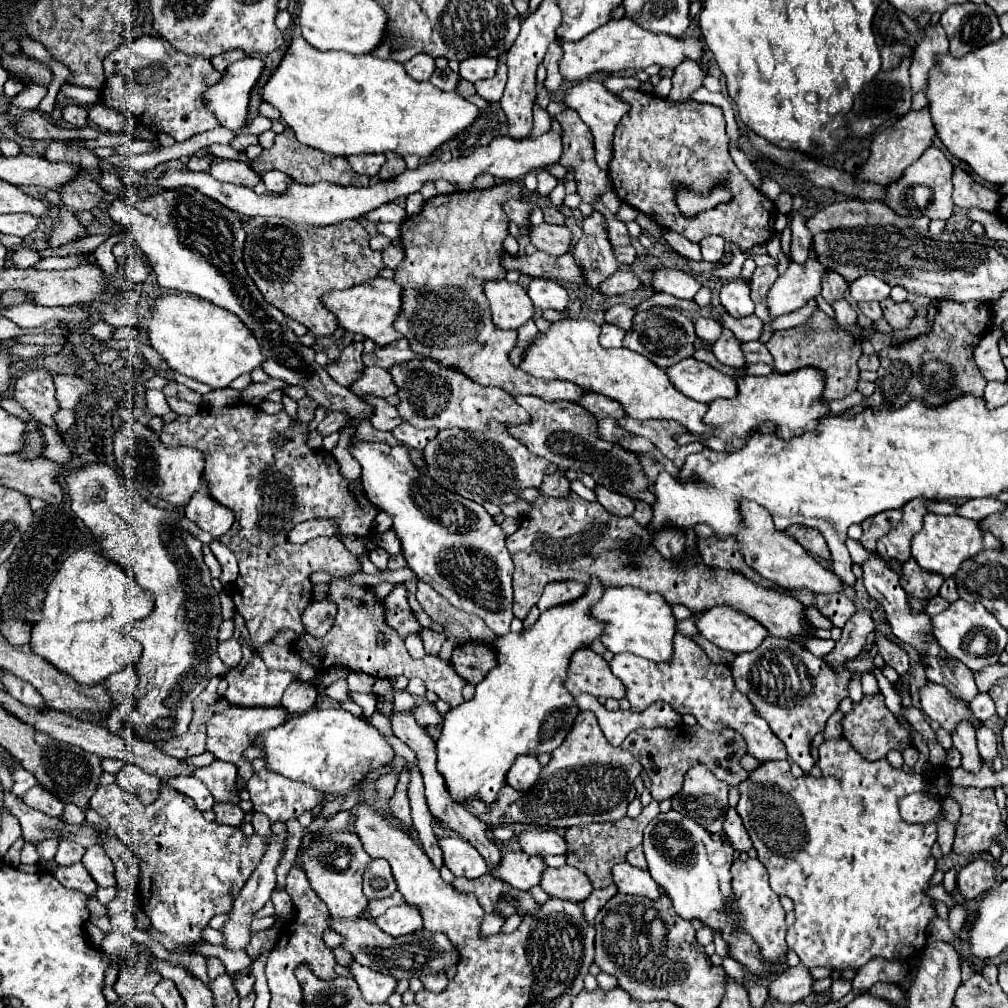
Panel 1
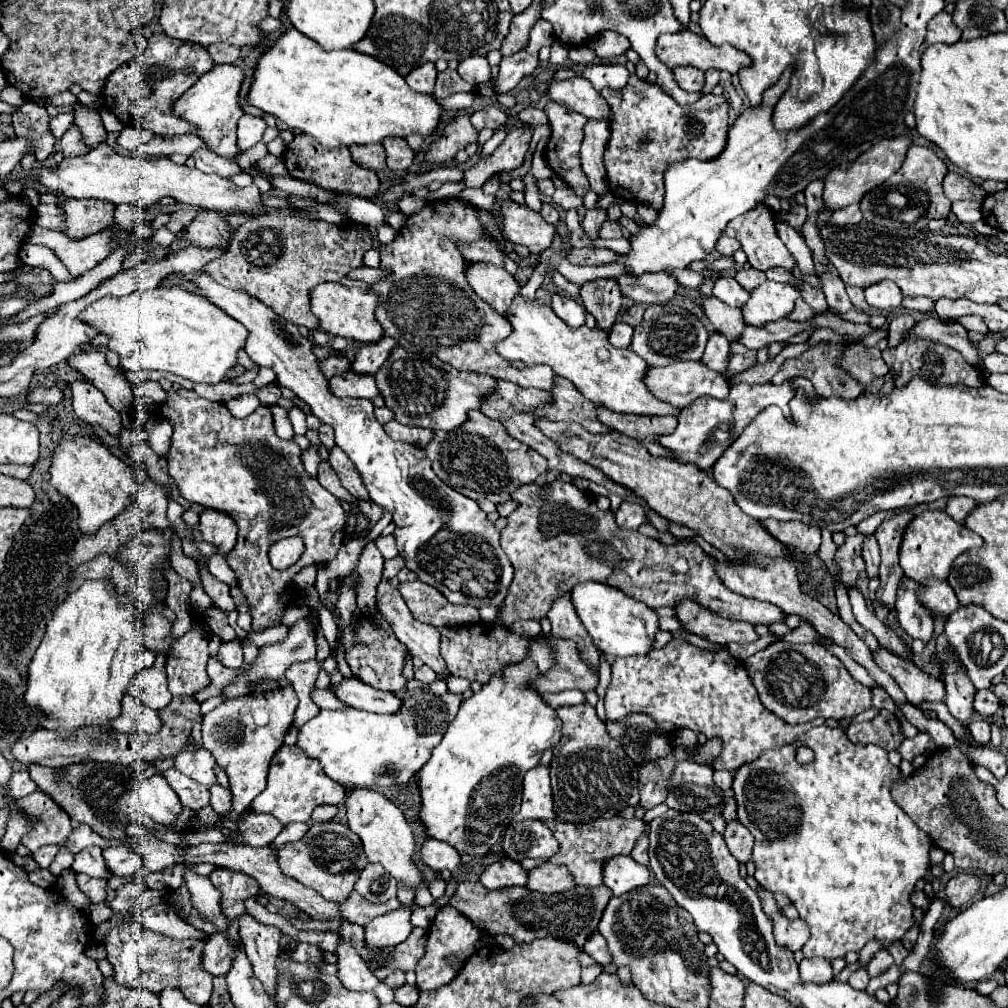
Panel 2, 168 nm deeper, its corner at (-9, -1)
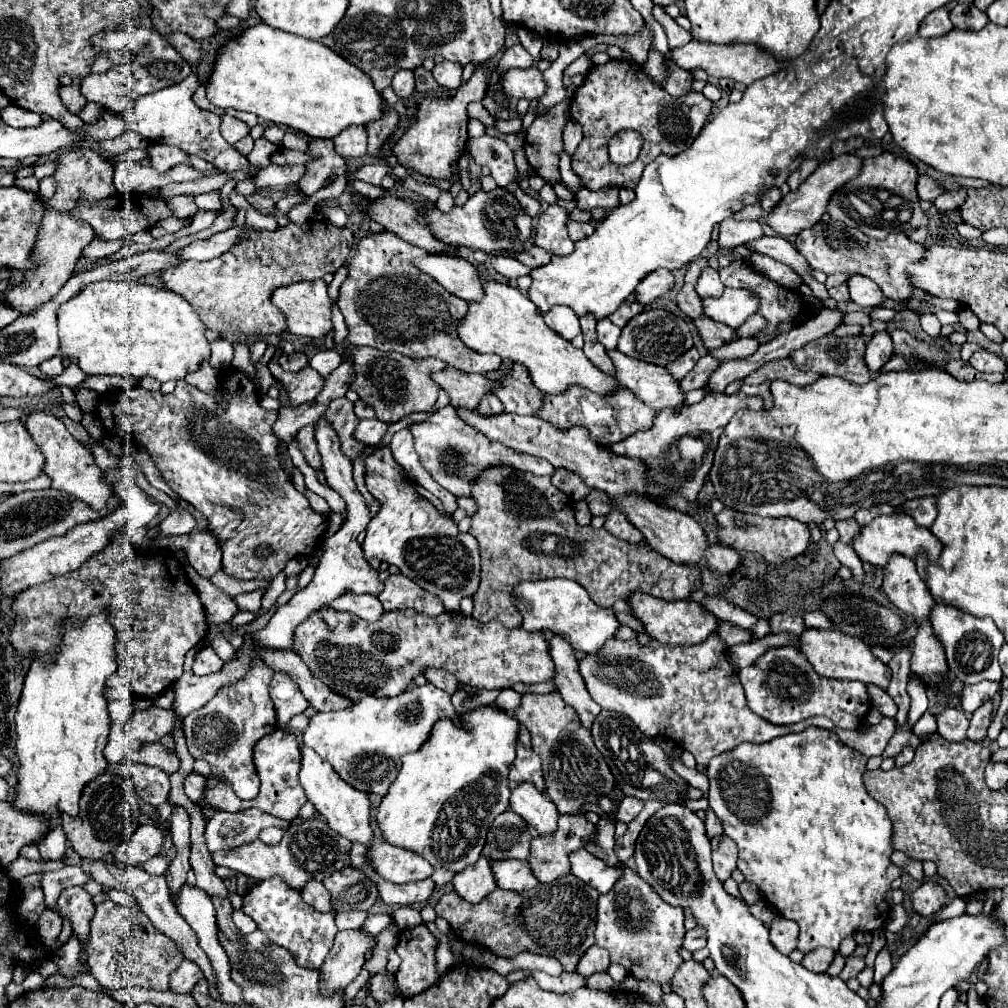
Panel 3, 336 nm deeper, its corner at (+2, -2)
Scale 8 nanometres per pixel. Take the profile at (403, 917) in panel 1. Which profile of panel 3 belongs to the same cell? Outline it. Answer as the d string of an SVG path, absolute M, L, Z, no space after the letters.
M361 930L337 932L335 944L319 968L319 994L331 996L345 990L345 986L353 982L361 972L365 954L375 944L377 940L369 938Z

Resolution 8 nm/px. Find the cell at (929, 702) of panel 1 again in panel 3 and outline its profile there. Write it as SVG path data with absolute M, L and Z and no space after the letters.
M805 628L799 636L799 652L811 662L817 674L839 680L859 680L863 684L875 684L879 688L887 688L891 680L891 670L883 662L879 662L867 644L859 638L843 636L839 630L821 630L821 628Z

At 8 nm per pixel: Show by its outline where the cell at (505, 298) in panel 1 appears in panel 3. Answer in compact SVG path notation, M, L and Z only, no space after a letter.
M435 252L427 254L423 260L413 260L411 264L457 298L471 302L483 296L483 288L479 288L479 270L455 254Z

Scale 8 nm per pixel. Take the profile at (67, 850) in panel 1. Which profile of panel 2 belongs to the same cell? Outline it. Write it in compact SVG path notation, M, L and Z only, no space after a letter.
M86 847L84 851L76 853L74 863L72 863L72 871L86 873L90 877L104 877L104 879L110 877L110 873L106 871L100 847Z

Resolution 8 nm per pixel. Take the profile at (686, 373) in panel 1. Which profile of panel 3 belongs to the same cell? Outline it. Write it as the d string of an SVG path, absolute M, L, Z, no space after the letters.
M611 350L607 354L615 364L617 380L655 412L683 404L685 394L679 392L679 382L671 380L671 374L663 366L635 360L619 350Z

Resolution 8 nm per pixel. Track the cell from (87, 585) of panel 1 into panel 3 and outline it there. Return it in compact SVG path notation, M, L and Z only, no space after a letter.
M105 612L89 616L83 624L65 620L61 628L61 650L51 662L35 660L31 664L15 714L19 768L13 808L45 816L51 822L49 832L61 814L71 818L79 814L83 788L107 768L103 750L109 736L109 712L103 690L107 678L117 670L115 630L107 624Z

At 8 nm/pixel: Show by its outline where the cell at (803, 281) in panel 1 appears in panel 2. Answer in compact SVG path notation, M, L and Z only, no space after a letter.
M764 281L750 293L750 301L742 309L744 319L748 325L756 327L784 319L794 311L796 299L800 299L800 295L802 291L792 283Z

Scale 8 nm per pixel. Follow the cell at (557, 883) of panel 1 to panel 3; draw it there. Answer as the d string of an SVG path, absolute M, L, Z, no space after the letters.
M489 860L493 878L497 888L501 890L531 890L535 888L535 876L531 876L531 868L527 868L527 862L521 860Z

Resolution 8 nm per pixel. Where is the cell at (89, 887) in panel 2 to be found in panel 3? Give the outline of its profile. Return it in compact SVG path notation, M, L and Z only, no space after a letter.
M83 886L65 888L57 900L57 912L71 922L73 934L81 944L89 940L89 922L93 918L95 904Z

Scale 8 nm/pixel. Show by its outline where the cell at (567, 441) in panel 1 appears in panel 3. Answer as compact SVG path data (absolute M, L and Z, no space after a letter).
M445 368L433 372L431 378L435 384L449 394L451 406L455 408L471 408L475 410L483 394L489 394L495 382L483 374L469 374L457 368Z

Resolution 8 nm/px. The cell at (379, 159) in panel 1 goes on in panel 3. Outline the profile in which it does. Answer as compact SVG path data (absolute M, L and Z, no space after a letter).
M349 126L333 138L335 152L343 158L365 158L367 156L367 132L363 126Z

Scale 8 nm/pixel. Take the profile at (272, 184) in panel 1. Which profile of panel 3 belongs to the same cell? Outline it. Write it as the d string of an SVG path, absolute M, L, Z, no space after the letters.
M259 138L259 140L255 140L255 148L253 148L253 152L247 156L247 160L249 160L253 166L265 168L265 166L269 166L269 158L271 158L271 154L273 154L275 150L277 150L275 144L271 144L271 142L265 140L265 138Z

